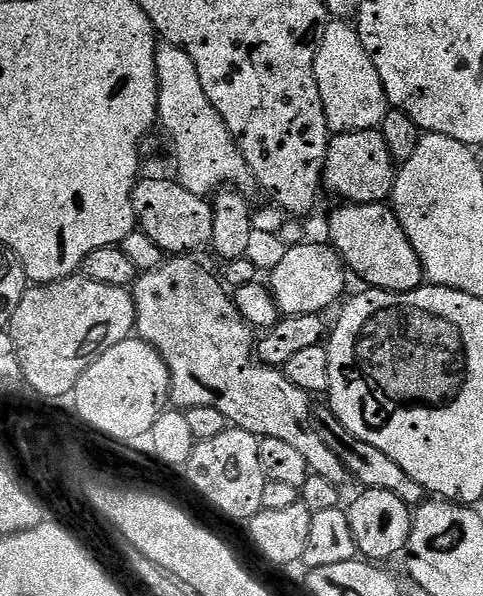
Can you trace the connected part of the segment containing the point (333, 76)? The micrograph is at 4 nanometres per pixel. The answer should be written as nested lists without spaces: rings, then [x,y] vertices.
[[[330,18],[317,44],[313,76],[319,85],[319,97],[323,101],[330,132],[372,131],[380,128],[391,109],[389,99],[385,96],[379,69],[375,69],[375,61],[367,57],[367,49],[363,49],[363,41],[352,22]]]

